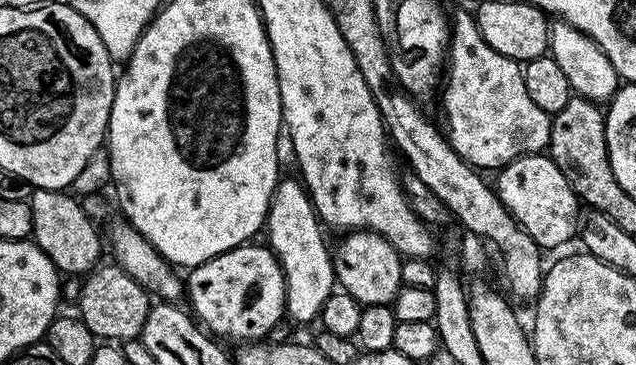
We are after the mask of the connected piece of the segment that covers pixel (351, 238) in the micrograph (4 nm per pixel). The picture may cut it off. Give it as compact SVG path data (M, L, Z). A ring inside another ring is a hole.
M351 231L341 238L338 248L335 246L332 251L337 286L362 304L363 308L393 304L403 288L403 256L383 235L377 235L375 231Z

